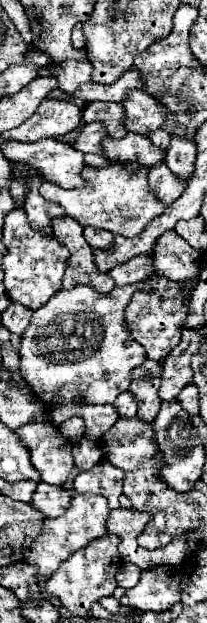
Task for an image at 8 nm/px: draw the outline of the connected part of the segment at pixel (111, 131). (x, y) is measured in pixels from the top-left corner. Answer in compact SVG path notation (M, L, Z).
M93 102L85 108L83 122L101 122L111 138L123 138L127 134L123 126L123 104L119 102Z

